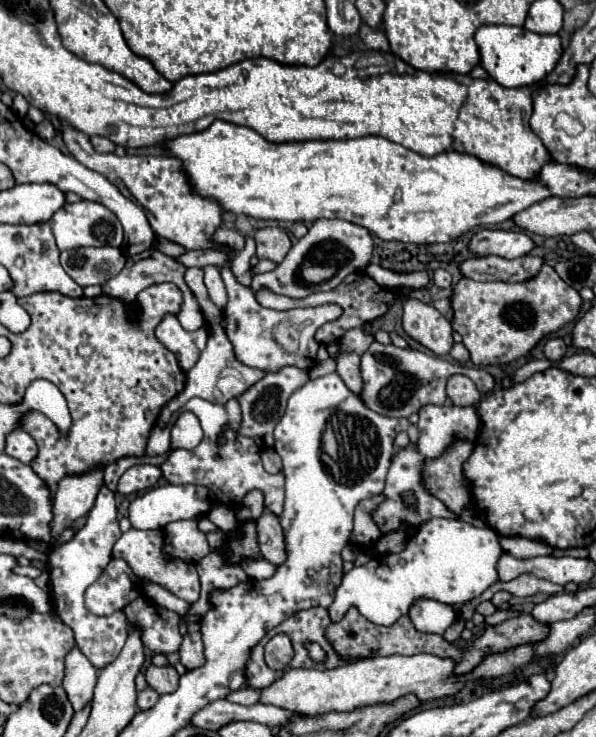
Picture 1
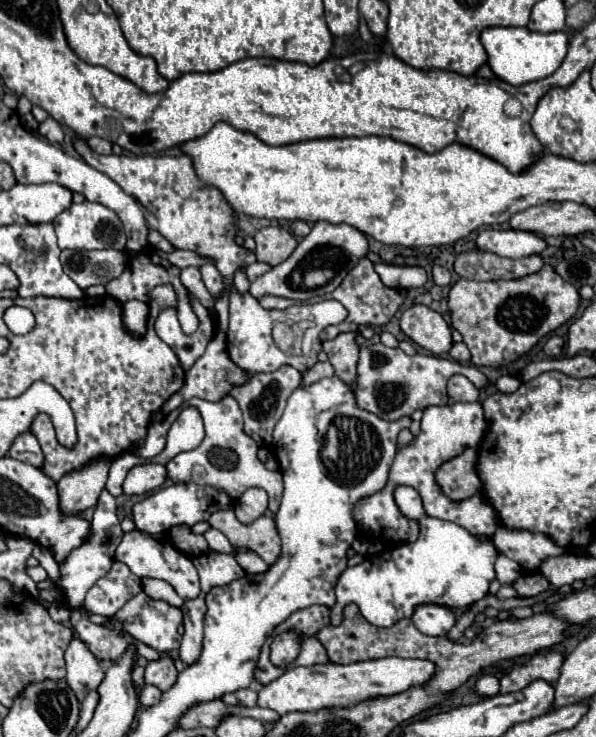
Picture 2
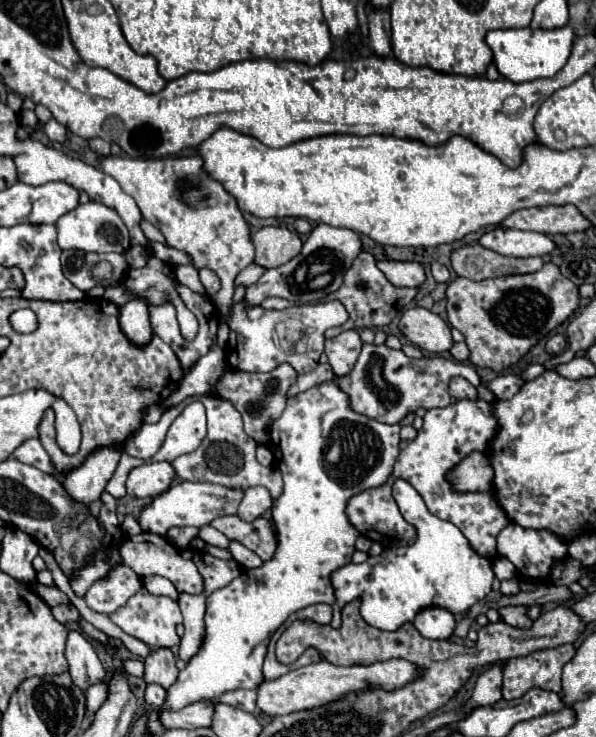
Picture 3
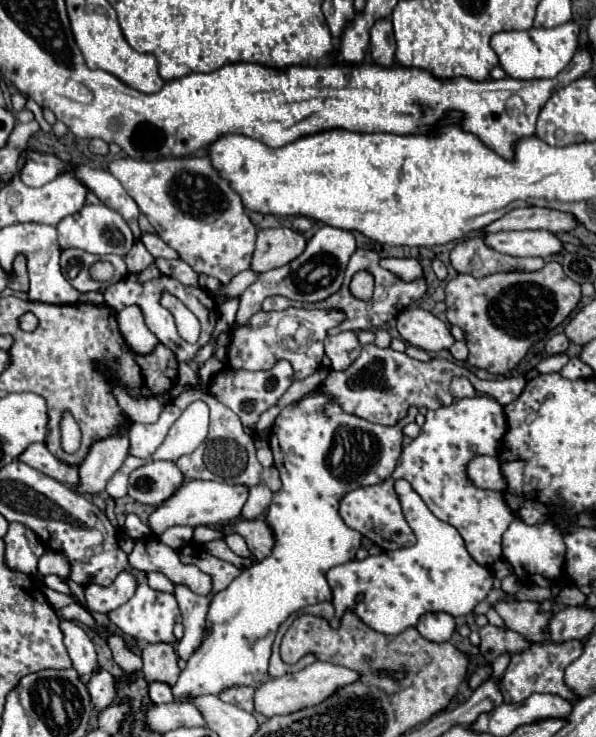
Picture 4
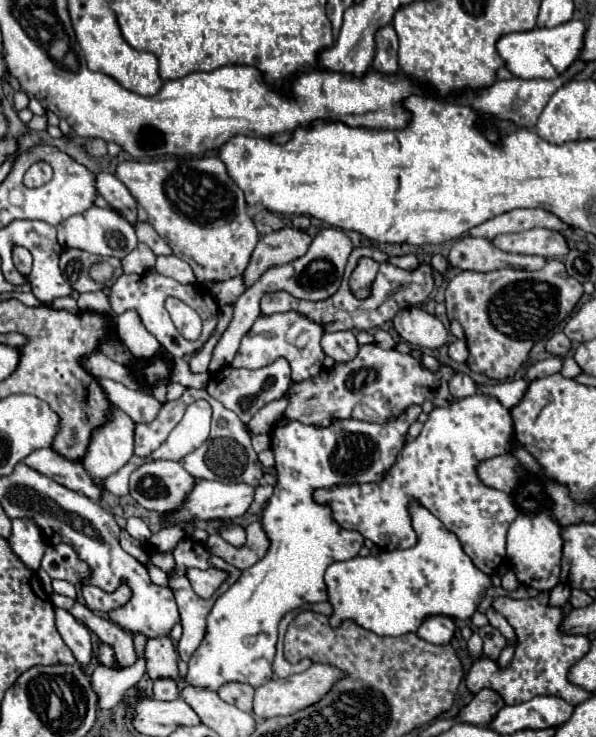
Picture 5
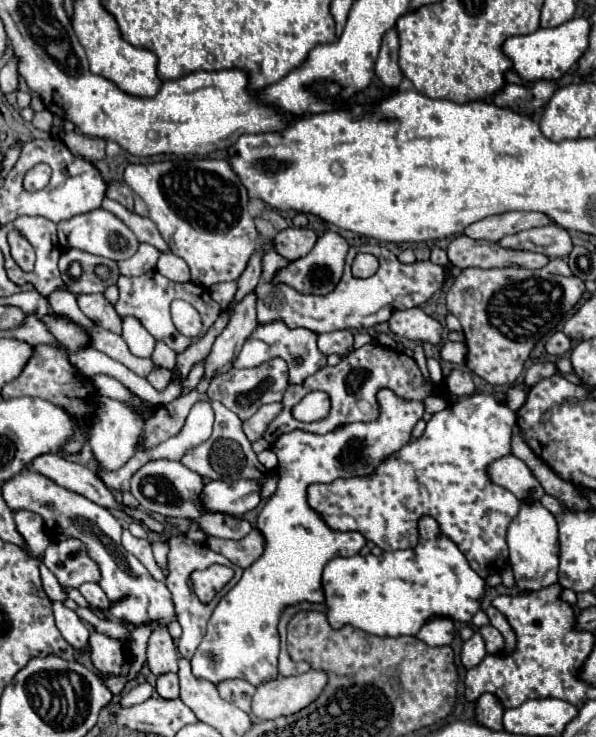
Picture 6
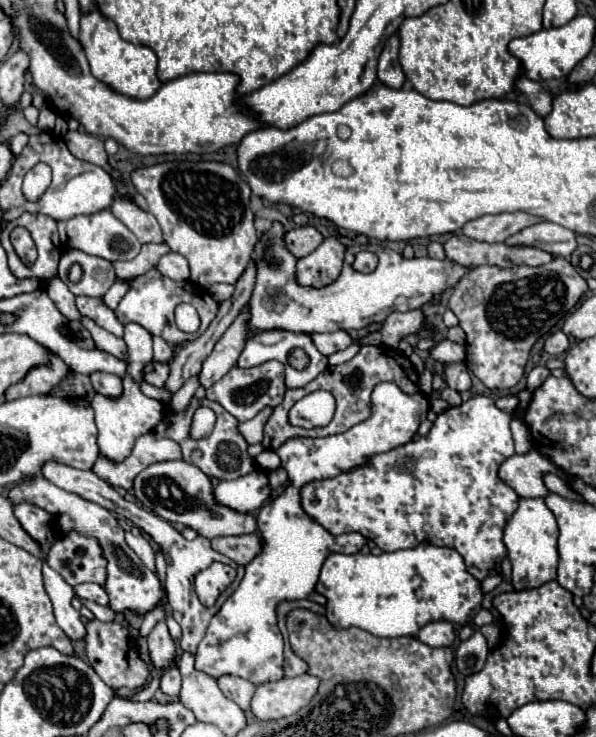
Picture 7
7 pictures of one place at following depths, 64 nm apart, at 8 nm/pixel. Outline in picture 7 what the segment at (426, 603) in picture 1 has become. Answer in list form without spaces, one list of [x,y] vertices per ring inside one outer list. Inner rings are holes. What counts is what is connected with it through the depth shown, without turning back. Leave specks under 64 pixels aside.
[[[432,622],[420,628],[418,640],[424,642],[426,646],[432,648],[442,648],[442,646],[452,646],[454,642],[454,626],[450,622]]]

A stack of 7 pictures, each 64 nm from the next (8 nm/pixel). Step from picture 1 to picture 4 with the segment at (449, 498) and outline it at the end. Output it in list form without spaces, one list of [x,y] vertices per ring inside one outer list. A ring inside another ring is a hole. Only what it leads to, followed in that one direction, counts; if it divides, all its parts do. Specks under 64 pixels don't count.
[[[476,456],[472,464],[468,464],[468,478],[478,486],[486,490],[500,490],[504,492],[508,482],[504,474],[500,472],[500,458],[492,456]]]

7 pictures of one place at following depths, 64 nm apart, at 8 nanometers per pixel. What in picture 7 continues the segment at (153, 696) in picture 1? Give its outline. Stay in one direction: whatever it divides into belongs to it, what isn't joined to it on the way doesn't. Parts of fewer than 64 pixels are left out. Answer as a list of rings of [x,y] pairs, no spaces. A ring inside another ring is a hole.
[[[168,668],[162,676],[160,690],[168,696],[178,696],[180,692],[180,670],[178,668]]]

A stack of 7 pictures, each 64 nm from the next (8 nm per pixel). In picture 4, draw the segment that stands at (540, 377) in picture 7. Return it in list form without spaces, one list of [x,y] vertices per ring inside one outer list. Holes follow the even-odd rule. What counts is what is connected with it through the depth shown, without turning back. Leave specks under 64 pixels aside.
[[[558,354],[558,356],[548,356],[546,360],[542,360],[534,370],[538,374],[548,374],[548,372],[560,372],[560,368],[568,362],[566,354]]]

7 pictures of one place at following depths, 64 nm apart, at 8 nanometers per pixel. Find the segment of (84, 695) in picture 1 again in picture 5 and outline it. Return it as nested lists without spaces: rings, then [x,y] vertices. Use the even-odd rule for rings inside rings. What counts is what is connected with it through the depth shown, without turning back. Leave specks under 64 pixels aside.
[[[56,608],[56,628],[58,628],[62,640],[72,650],[76,662],[80,666],[86,666],[92,656],[90,630],[82,622],[78,622],[68,610],[62,610],[62,608]]]

